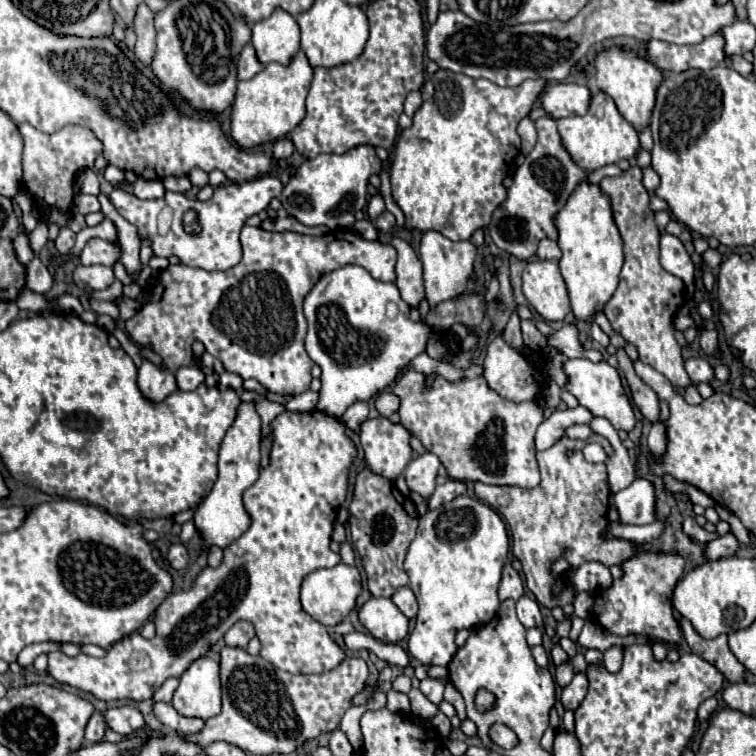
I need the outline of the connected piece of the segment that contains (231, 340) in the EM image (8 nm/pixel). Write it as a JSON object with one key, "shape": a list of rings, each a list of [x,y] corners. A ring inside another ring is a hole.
{"shape":[[[244,227],[240,233],[244,257],[228,271],[204,271],[188,265],[168,265],[160,271],[160,285],[164,287],[160,301],[150,301],[124,323],[130,339],[140,347],[150,347],[156,351],[164,365],[178,371],[184,365],[192,365],[192,343],[202,341],[206,351],[222,361],[224,369],[240,375],[242,379],[256,379],[272,393],[296,395],[310,389],[312,381],[312,359],[304,349],[306,319],[302,313],[304,297],[310,293],[312,285],[322,273],[336,271],[344,265],[362,265],[368,269],[368,241],[354,231],[332,231],[320,237],[310,237],[302,233],[270,233],[260,227]]]}

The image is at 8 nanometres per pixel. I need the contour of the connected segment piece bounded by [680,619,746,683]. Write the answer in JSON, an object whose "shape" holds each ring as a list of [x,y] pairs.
{"shape":[[[682,619],[680,629],[682,629],[692,653],[698,653],[704,661],[712,663],[726,677],[728,683],[736,683],[736,681],[746,679],[746,669],[732,655],[726,635],[718,635],[716,639],[702,639],[686,619]]]}

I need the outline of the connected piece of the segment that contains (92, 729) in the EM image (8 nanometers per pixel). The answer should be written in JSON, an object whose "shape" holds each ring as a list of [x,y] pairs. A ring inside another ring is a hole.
{"shape":[[[96,711],[96,713],[90,717],[88,725],[86,725],[86,733],[84,733],[86,743],[98,743],[98,741],[102,741],[104,731],[106,731],[106,723],[104,723],[104,719],[102,719],[102,713]]]}

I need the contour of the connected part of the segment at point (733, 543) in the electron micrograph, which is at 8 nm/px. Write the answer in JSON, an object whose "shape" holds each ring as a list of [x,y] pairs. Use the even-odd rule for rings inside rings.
{"shape":[[[726,533],[722,537],[716,537],[706,545],[706,557],[708,559],[720,559],[720,557],[732,557],[736,549],[740,547],[740,541],[734,537],[734,533]]]}

